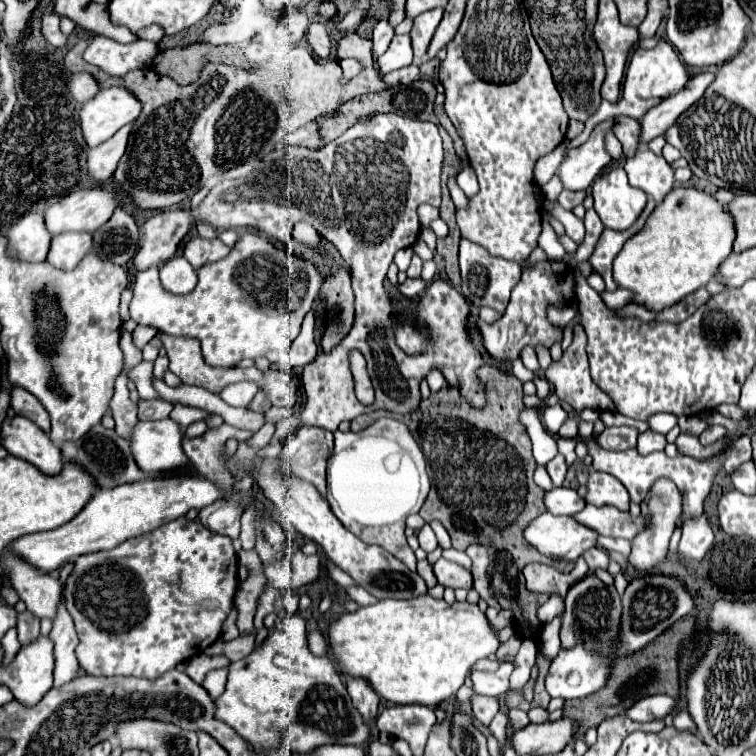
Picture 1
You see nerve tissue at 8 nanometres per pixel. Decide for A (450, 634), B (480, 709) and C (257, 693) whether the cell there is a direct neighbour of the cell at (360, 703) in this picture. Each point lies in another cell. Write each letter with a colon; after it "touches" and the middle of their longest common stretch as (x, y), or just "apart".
A: touches (368, 683)
B: apart
C: touches (353, 705)

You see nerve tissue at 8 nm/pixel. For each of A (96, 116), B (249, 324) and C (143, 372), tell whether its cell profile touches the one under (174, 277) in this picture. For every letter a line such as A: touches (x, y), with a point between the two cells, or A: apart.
A: apart
B: touches (175, 293)
C: apart

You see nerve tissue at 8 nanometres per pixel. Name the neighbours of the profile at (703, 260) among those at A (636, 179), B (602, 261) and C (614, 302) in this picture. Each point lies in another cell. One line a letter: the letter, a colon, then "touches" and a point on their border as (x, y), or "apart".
A: touches (666, 195)
B: touches (624, 244)
C: touches (629, 290)

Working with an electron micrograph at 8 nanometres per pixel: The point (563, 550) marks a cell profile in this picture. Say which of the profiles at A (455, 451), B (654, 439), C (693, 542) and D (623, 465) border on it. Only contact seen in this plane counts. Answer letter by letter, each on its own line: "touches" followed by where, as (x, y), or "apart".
A: touches (535, 547)
B: apart
C: apart
D: apart

